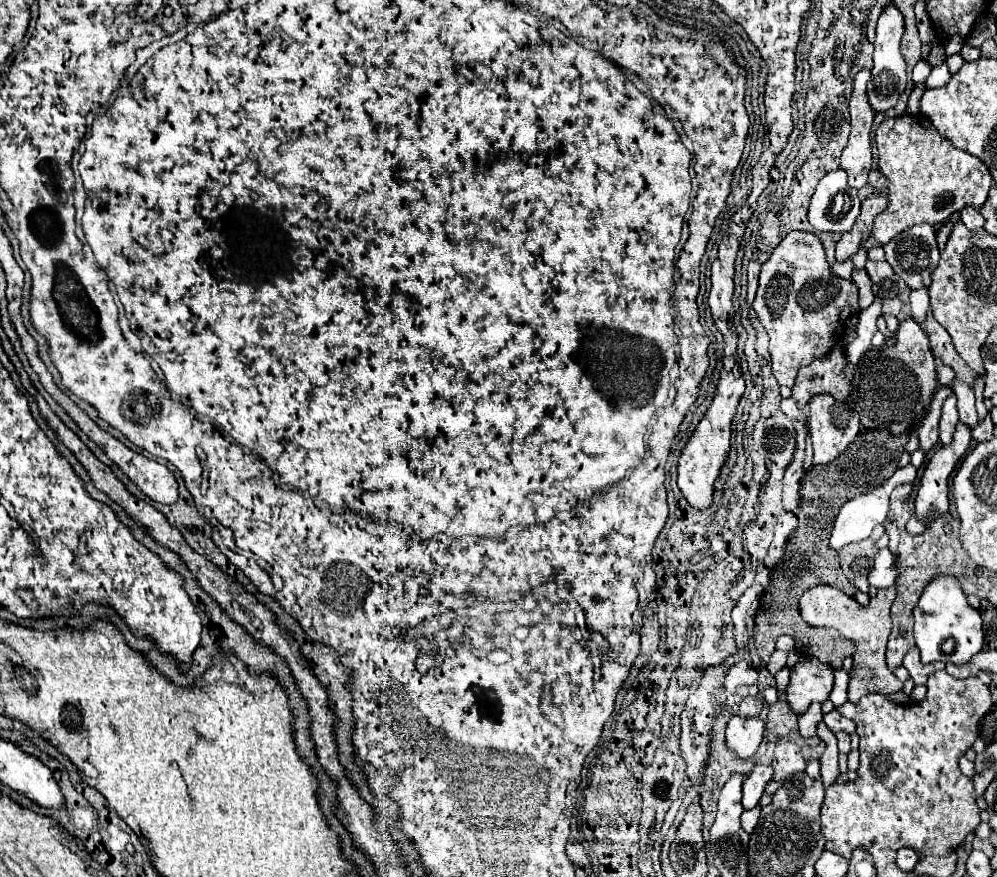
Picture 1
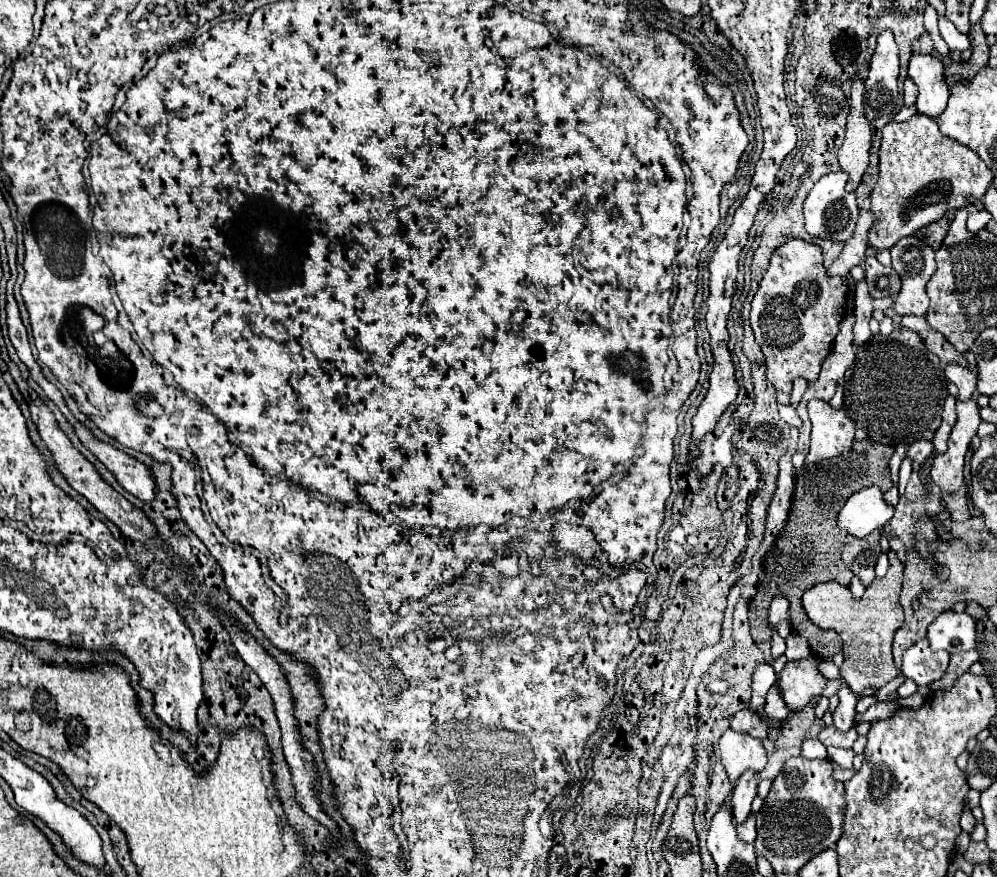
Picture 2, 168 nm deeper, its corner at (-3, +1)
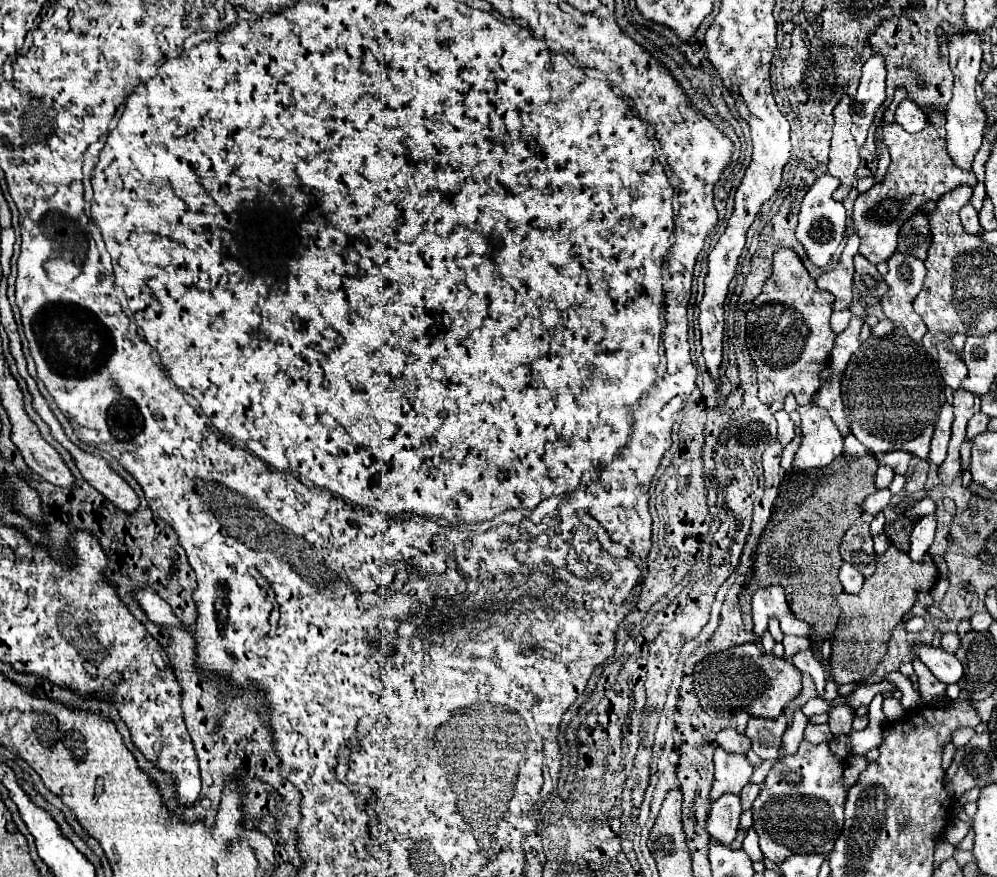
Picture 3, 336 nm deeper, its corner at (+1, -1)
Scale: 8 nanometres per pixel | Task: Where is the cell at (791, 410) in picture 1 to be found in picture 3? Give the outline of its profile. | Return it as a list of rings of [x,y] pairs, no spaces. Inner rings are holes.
[[[778,410],[774,416],[776,416],[776,422],[778,422],[778,440],[782,442],[782,446],[786,446],[796,436],[794,422],[790,420],[790,416],[784,410]]]

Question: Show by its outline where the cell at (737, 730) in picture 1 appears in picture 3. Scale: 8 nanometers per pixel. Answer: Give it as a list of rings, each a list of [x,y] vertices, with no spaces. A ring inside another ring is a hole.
[[[714,748],[714,784],[712,784],[712,800],[720,798],[726,792],[740,794],[740,790],[750,782],[752,778],[752,764],[746,758],[746,754],[734,754],[726,752],[724,748]]]

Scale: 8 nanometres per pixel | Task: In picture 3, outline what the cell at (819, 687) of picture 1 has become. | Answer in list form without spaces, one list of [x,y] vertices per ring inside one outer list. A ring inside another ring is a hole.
[[[744,644],[704,658],[694,670],[694,690],[704,708],[714,708],[716,712],[746,710],[754,716],[778,718],[782,710],[800,694],[802,674],[788,660],[772,654],[766,656],[754,644]]]

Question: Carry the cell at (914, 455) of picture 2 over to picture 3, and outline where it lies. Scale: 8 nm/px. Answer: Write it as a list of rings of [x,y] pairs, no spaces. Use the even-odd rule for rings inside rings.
[[[888,452],[888,454],[882,454],[878,460],[880,460],[880,464],[888,464],[890,468],[894,468],[896,474],[906,474],[908,464],[912,460],[912,454],[908,454],[908,452]]]

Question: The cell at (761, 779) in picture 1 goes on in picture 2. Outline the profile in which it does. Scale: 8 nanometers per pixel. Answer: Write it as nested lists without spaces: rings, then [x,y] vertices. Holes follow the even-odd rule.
[[[746,772],[736,780],[736,786],[730,796],[732,804],[732,820],[736,824],[742,824],[748,814],[750,814],[750,804],[756,798],[756,786],[758,786],[758,776],[752,772]]]

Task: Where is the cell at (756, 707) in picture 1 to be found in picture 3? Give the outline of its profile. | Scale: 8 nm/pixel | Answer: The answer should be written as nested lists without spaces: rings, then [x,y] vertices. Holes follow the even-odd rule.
[[[726,728],[722,732],[718,732],[718,738],[716,742],[728,750],[728,752],[740,752],[740,754],[746,754],[752,746],[752,742],[748,740],[748,736],[744,732],[738,732],[736,728]]]

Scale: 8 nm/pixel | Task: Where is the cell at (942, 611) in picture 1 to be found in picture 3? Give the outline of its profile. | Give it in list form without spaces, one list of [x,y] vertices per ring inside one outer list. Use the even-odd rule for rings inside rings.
[[[946,632],[946,634],[942,634],[942,648],[946,650],[946,652],[956,652],[958,648],[960,648],[960,636],[956,634],[956,632]]]

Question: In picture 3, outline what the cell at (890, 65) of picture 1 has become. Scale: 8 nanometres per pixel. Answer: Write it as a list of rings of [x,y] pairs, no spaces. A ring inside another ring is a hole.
[[[874,52],[862,68],[858,94],[852,100],[852,136],[862,146],[876,110],[886,100],[886,60],[880,52]]]

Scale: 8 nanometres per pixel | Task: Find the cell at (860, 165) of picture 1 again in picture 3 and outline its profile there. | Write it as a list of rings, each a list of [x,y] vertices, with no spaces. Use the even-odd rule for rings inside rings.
[[[844,96],[838,106],[834,108],[834,136],[832,136],[832,148],[830,148],[830,160],[828,160],[828,174],[840,178],[840,186],[834,192],[836,200],[844,200],[850,190],[856,184],[856,170],[860,166],[858,156],[858,144],[850,134],[850,96]]]

